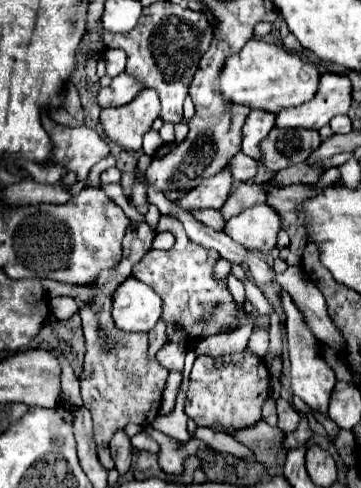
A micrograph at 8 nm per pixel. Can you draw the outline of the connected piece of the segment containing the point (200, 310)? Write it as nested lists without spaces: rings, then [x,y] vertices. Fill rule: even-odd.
[[[160,217],[158,225],[160,231],[170,231],[176,235],[176,243],[168,251],[148,251],[134,267],[132,275],[146,285],[150,285],[164,303],[162,319],[168,327],[180,329],[180,331],[168,331],[166,345],[158,351],[156,359],[168,369],[168,371],[182,371],[184,369],[184,357],[194,339],[202,339],[206,335],[224,333],[226,327],[236,321],[236,303],[230,295],[230,291],[222,285],[212,283],[214,263],[218,261],[218,251],[204,249],[196,243],[192,243],[178,219],[172,217]]]

